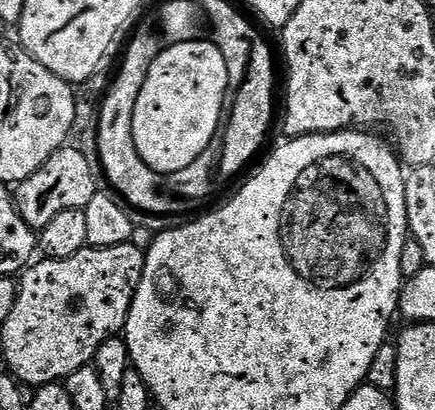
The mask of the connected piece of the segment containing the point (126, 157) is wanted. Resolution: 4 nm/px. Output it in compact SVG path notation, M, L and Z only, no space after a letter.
M139 32L128 44L117 74L108 88L99 110L95 146L108 180L133 207L149 214L169 214L173 210L173 200L159 189L160 173L151 170L138 157L131 130L139 90L146 81L147 70L150 68L151 62L155 60L163 47L162 41L157 40L153 40L147 32Z

